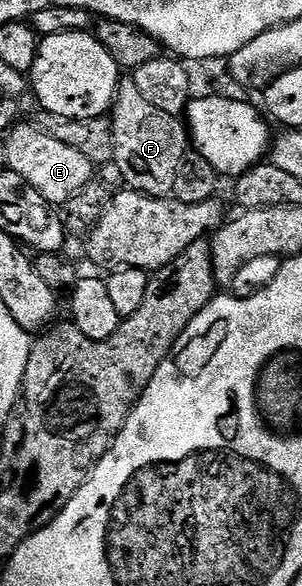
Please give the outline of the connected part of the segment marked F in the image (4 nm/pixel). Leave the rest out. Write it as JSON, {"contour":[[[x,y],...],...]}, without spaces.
{"contour":[[[126,75],[119,80],[118,94],[114,96],[114,104],[108,114],[112,123],[112,135],[114,136],[114,160],[113,168],[118,168],[118,173],[123,177],[125,188],[135,189],[149,197],[169,197],[173,194],[173,181],[176,180],[176,170],[180,159],[188,151],[188,129],[182,117],[168,115],[168,111],[160,111],[150,100],[140,95],[133,76]]]}

